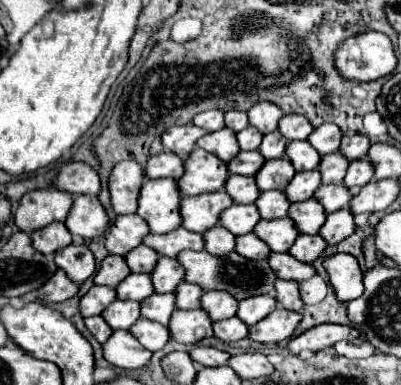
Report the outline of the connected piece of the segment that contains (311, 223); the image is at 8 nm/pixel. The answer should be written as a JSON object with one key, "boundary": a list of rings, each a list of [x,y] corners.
{"boundary":[[[309,199],[301,203],[293,203],[289,209],[289,217],[295,221],[295,227],[299,229],[299,233],[315,235],[323,227],[327,213],[319,201]]]}

